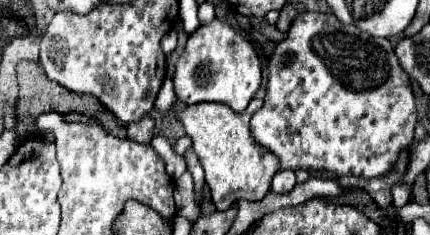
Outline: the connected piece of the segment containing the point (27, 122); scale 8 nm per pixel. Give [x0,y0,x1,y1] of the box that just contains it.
[17,62,127,140]

